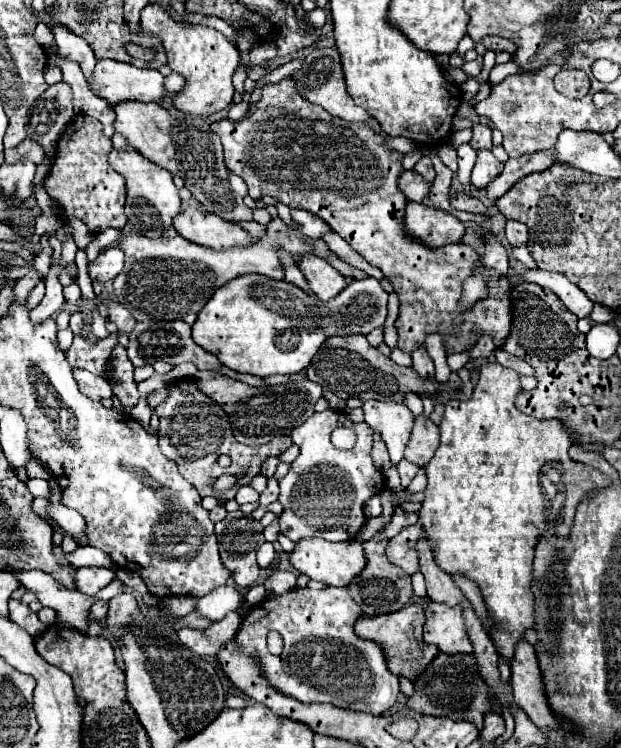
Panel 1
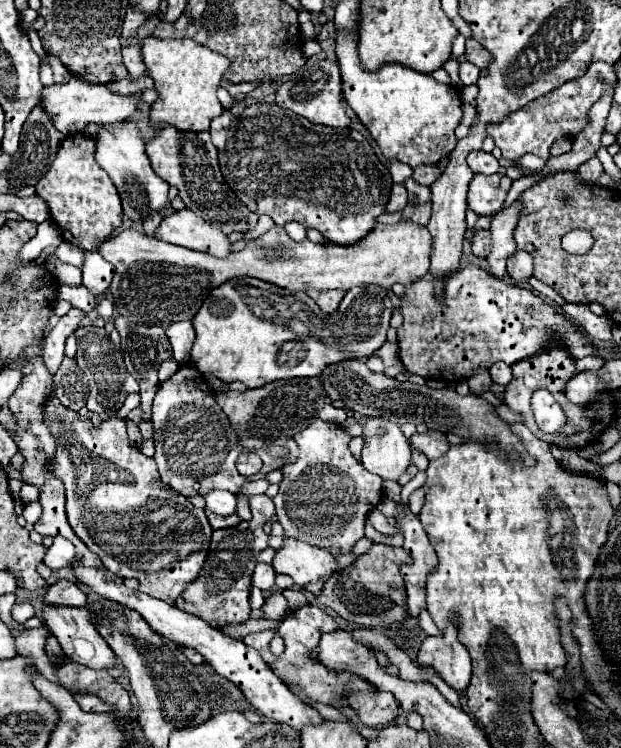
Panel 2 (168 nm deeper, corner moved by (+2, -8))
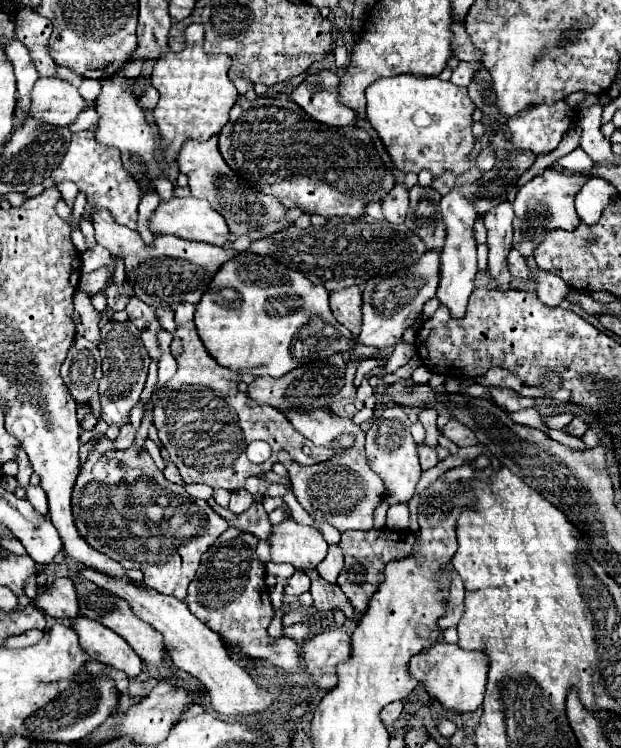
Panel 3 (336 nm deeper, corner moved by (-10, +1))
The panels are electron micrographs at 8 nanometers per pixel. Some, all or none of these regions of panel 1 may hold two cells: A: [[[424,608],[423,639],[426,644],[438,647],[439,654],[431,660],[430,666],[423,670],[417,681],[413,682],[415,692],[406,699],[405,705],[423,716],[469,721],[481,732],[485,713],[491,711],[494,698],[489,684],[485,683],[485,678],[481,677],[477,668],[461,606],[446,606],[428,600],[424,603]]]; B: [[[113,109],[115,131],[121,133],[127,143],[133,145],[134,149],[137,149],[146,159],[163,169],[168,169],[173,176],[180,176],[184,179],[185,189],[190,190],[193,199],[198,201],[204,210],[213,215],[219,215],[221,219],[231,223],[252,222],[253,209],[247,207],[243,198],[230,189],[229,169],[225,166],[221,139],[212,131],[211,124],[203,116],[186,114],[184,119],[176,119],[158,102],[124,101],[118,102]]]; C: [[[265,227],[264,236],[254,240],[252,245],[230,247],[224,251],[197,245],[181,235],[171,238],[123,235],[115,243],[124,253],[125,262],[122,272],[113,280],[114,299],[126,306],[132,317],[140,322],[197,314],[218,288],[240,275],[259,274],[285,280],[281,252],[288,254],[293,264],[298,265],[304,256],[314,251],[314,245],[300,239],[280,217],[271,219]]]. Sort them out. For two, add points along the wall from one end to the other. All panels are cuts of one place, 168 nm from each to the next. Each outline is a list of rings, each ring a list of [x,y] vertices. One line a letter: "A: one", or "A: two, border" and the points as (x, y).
A: two, border (439, 652), (447, 654), (472, 654)
B: one
C: one

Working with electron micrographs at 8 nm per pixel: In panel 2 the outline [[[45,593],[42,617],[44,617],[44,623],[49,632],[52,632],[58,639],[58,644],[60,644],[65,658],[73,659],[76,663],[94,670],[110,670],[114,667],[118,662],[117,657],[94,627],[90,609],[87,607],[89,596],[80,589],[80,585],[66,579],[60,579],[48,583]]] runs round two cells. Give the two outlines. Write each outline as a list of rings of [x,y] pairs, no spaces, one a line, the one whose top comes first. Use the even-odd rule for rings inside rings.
[[[66,579],[48,583],[45,593],[45,604],[85,607],[89,603],[89,596],[80,589],[80,585]]]
[[[45,604],[42,617],[44,617],[44,623],[49,632],[52,632],[56,639],[58,639],[58,644],[60,644],[65,658],[73,659],[76,663],[94,670],[110,670],[118,662],[116,655],[114,655],[108,643],[104,641],[98,630],[96,630],[96,627],[94,627],[91,620],[91,612],[87,606],[70,607]]]

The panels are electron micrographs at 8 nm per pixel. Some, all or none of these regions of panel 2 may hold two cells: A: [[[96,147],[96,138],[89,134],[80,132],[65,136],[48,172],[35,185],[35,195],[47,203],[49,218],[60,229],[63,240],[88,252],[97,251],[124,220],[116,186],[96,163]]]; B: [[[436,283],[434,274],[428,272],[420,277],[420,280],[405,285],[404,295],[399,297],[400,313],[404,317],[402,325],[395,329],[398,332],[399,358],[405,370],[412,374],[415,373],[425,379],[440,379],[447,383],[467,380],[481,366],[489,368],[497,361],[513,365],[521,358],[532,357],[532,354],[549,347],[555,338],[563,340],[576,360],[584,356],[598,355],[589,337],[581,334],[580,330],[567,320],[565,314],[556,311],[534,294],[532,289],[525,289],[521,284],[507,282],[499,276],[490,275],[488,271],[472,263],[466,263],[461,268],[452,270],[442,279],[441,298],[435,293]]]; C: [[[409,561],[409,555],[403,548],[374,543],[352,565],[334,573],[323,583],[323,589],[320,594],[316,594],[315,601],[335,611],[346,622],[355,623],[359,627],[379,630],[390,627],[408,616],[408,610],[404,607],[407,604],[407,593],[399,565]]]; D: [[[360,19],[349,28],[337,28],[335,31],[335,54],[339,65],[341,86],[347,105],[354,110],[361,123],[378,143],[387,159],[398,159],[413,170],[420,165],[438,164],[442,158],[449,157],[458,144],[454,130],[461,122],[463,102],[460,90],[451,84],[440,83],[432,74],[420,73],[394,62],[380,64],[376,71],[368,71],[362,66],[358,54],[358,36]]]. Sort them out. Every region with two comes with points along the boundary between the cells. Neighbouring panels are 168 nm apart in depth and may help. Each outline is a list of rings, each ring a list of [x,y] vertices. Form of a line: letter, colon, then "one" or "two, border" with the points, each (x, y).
A: one
B: one
C: one
D: one

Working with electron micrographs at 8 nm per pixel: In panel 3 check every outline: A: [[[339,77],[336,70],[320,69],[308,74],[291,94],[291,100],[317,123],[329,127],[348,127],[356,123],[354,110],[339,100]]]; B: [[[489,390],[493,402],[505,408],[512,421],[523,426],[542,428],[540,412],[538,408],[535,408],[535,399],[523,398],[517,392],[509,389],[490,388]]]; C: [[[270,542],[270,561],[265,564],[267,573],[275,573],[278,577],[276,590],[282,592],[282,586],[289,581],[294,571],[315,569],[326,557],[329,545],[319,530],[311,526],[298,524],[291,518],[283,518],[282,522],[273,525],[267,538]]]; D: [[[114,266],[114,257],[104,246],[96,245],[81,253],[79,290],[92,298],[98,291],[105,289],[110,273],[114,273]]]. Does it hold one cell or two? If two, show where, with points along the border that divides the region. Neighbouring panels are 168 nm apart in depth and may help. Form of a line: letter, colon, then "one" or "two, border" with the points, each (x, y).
A: one
B: two, border (534, 407), (520, 409), (507, 411)
C: two, border (270, 561), (289, 563), (296, 570)
D: two, border (113, 260), (103, 267), (81, 273)

